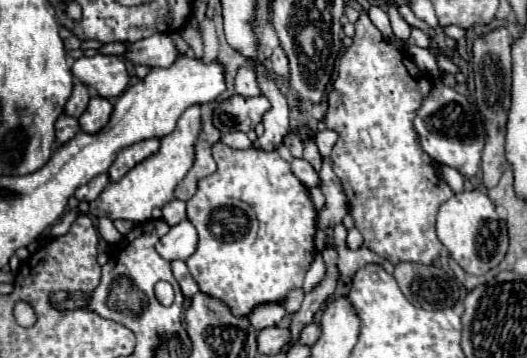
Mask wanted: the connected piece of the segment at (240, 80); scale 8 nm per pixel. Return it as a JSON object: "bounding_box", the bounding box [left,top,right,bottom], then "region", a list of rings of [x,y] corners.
{"bounding_box":[235,65,261,97],"region":[[[249,65],[239,67],[237,77],[235,77],[235,93],[243,95],[243,97],[255,97],[261,93],[257,87],[257,81],[255,81],[255,71]]]}

